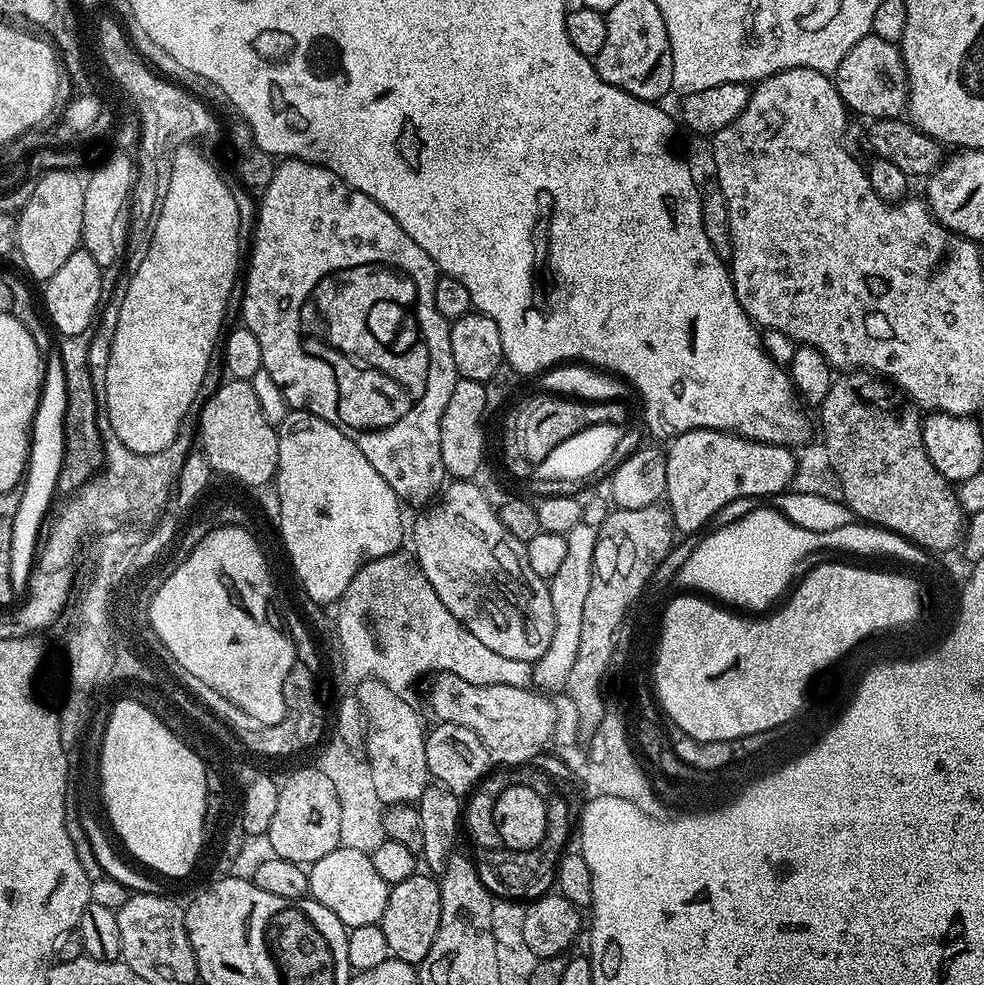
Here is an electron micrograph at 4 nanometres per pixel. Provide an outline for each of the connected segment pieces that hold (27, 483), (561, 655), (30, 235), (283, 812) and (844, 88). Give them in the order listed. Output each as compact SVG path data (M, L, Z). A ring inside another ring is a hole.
M51 351L45 359L43 386L40 388L39 404L32 420L29 436L28 466L24 473L22 499L14 516L13 537L10 540L10 578L16 594L22 594L30 586L37 556L42 524L58 490L58 474L65 454L64 422L66 412L65 371L59 351Z
M583 522L569 530L566 534L566 559L548 586L550 602L554 602L554 638L550 638L546 654L542 654L542 658L532 666L532 684L548 694L552 694L555 688L563 689L567 685L576 665L582 642L582 610L586 606L586 593L590 591L596 530L594 526L586 526Z
M53 168L45 171L36 185L31 185L28 200L15 217L14 248L20 251L24 268L37 282L48 280L66 263L66 258L81 247L82 208L80 207L80 182L74 170Z
M316 766L300 768L288 781L280 784L278 806L274 809L274 822L267 834L276 855L295 864L310 866L318 858L326 858L330 850L341 847L339 838L340 815L338 795L333 783Z
M866 35L842 58L842 66L834 73L838 94L844 100L845 109L860 116L872 116L873 121L890 120L905 115L908 107L908 75L904 55L891 40Z

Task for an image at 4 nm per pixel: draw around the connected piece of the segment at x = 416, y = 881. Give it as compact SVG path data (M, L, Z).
M417 874L406 878L406 882L391 885L386 910L379 923L382 934L386 934L389 953L397 960L419 966L426 954L430 954L430 946L434 946L441 918L440 885L431 875Z

